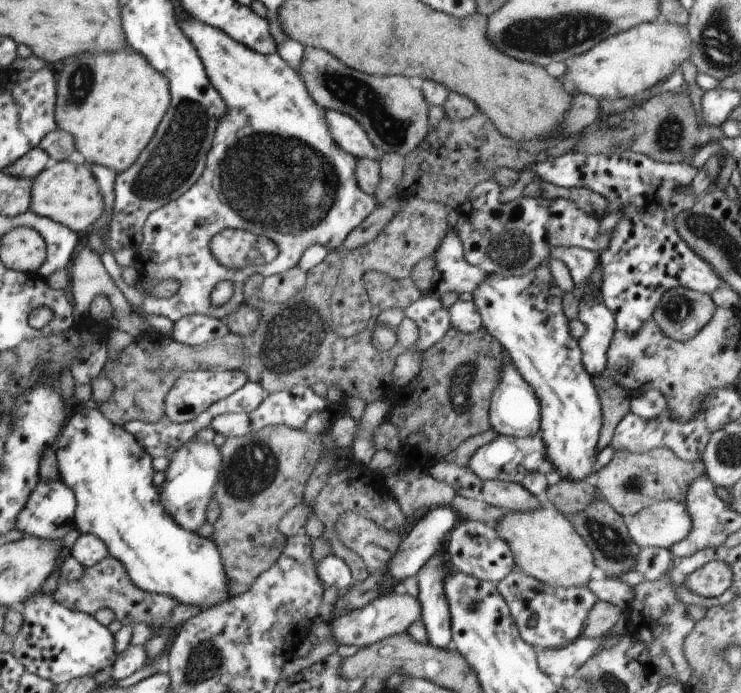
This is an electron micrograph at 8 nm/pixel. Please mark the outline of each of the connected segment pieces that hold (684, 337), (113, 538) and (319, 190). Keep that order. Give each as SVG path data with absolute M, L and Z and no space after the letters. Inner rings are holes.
M676 287L664 292L651 318L664 336L686 342L710 322L716 308L710 295Z
M92 404L81 405L77 407L72 418L68 420L67 426L64 427L63 434L56 440L56 444L54 444L53 447L57 458L60 479L74 492L76 498L74 525L78 528L78 532L81 534L96 534L96 536L100 537L100 540L104 540L109 555L115 557L116 560L119 560L123 564L124 570L130 574L131 580L141 591L149 594L170 596L170 598L178 600L178 604L184 604L184 606L192 608L200 608L201 611L208 610L208 608L219 607L220 603L227 603L228 600L232 598L231 580L227 576L222 554L219 552L219 548L215 544L215 541L204 538L184 528L175 520L172 514L164 508L163 504L160 504L160 500L158 500L158 490L156 490L156 486L152 484L152 474L154 474L154 470L152 470L152 458L150 458L150 454L144 452L143 446L139 444L135 436L132 436L132 433L129 433L127 429L120 425L116 426L116 423L109 417L100 414L100 412L96 410L95 405L94 410L92 410Z
M188 14L180 18L180 28L183 29L186 35L191 39L192 44L195 44L195 47L198 49L199 55L206 65L207 76L210 83L222 94L224 101L228 100L228 114L224 116L223 122L220 123L216 131L216 148L211 148L211 152L206 156L206 170L203 172L202 178L194 187L190 188L186 194L180 196L178 200L173 200L171 203L166 204L166 206L159 208L158 211L155 211L154 214L147 219L146 226L143 227L142 244L140 244L138 248L133 248L136 252L135 269L137 270L139 278L142 278L142 280L178 280L178 284L180 284L180 288L178 288L172 298L156 298L152 296L150 292L144 292L142 308L137 312L139 317L143 319L143 322L146 322L144 320L145 316L165 316L175 323L184 316L200 314L212 316L222 321L228 314L232 314L236 308L240 308L239 302L245 304L244 296L242 295L242 286L243 283L246 282L246 279L250 278L252 274L262 274L264 277L267 277L268 275L286 272L286 270L292 268L295 264L297 265L304 251L308 250L310 246L314 246L314 244L320 244L320 246L324 246L324 248L327 248L329 251L341 250L342 242L346 240L346 236L348 236L356 226L360 226L369 216L368 214L370 214L374 208L378 207L374 195L366 194L361 188L358 188L355 175L356 155L344 152L343 148L336 146L336 142L334 142L332 136L330 136L328 124L326 124L326 120L324 120L324 109L318 106L312 96L309 95L303 78L297 72L294 72L294 69L290 68L290 66L286 64L286 61L278 56L277 52L272 54L254 52L251 48L236 42L236 40L228 36L228 33L224 32L223 29L216 28L210 24L204 24L204 22L200 22L200 20L196 20L195 17ZM226 229L244 229L258 236L266 236L266 238L269 238L278 246L278 256L272 260L270 264L266 265L250 266L242 270L228 270L228 268L224 268L211 253L211 238ZM224 280L232 282L235 297L230 298L230 300L222 304L222 306L215 305L213 297L210 296L211 287L216 286L218 282L224 282Z

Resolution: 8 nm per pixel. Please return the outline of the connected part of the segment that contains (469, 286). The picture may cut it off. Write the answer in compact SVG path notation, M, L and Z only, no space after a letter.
M450 227L432 258L436 262L436 270L432 276L431 290L424 292L424 296L432 295L440 300L447 292L460 295L472 293L480 286L480 282L493 276L465 261L462 254L462 240L458 232Z

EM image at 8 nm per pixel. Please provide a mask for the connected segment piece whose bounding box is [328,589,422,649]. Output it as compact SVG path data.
M397 589L388 595L376 598L366 608L360 608L360 610L356 608L356 610L352 610L348 614L342 614L338 618L331 619L328 623L330 636L340 646L358 646L358 648L363 649L375 642L403 633L417 620L422 620L420 600L414 598L414 596L408 596L408 593L403 589Z

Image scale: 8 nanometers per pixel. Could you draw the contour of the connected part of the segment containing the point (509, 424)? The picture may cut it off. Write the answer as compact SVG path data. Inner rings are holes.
M510 361L510 364L502 363L500 374L502 374L500 384L493 392L489 406L490 426L499 435L507 437L526 438L526 436L536 436L541 428L541 408L534 389L520 376L512 361Z

